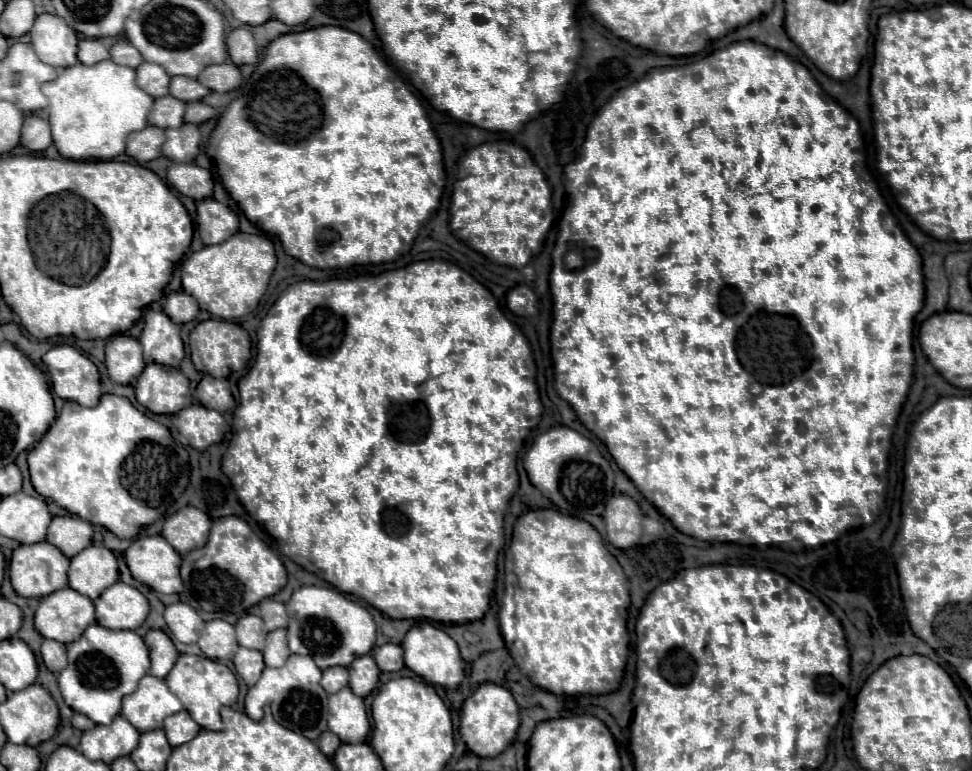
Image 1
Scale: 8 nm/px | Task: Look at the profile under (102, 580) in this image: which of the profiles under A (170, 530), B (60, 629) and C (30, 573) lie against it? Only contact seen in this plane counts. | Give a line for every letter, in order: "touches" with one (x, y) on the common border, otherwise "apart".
A: apart
B: touches (80, 593)
C: touches (67, 572)

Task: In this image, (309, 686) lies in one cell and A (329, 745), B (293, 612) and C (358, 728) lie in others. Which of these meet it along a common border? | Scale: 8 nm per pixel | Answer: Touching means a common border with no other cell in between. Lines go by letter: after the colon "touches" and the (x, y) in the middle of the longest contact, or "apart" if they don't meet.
A: touches (320, 734)
B: touches (310, 657)
C: touches (327, 712)

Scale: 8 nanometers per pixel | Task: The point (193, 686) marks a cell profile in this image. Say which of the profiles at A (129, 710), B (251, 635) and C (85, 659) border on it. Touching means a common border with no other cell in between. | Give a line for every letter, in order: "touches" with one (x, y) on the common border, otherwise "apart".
A: touches (174, 693)
B: apart
C: apart

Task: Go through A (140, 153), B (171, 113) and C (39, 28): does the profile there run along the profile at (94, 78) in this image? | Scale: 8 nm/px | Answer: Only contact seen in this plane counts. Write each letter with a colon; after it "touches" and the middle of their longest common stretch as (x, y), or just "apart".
A: touches (130, 134)
B: touches (149, 111)
C: touches (68, 66)

